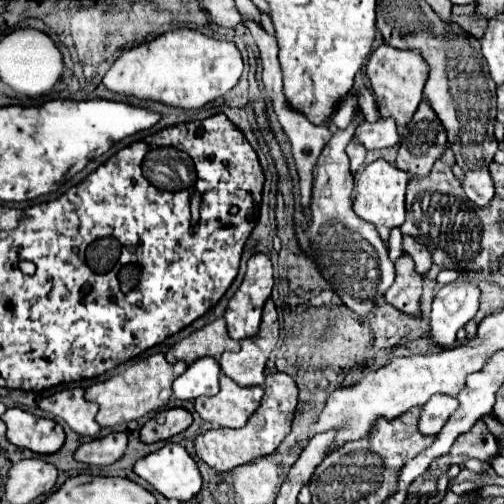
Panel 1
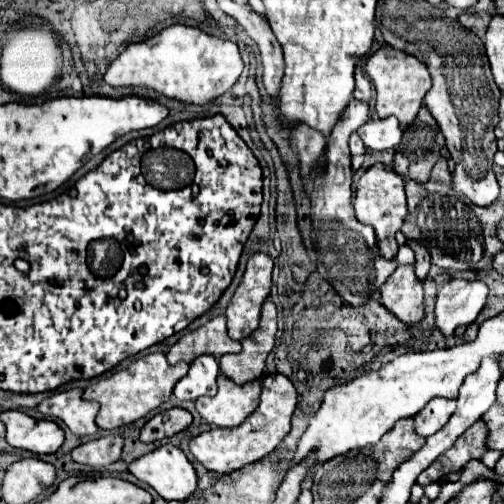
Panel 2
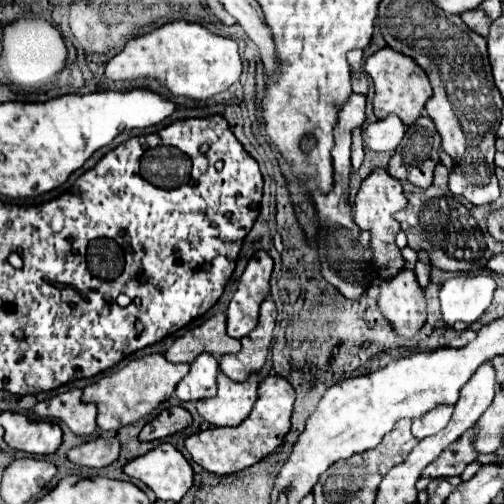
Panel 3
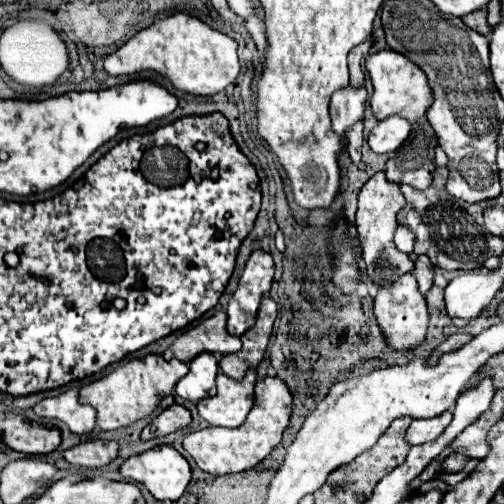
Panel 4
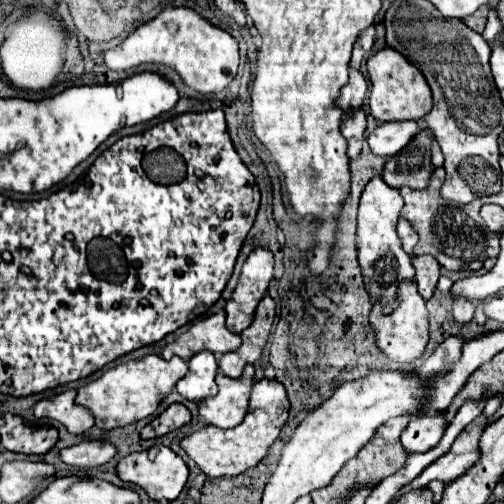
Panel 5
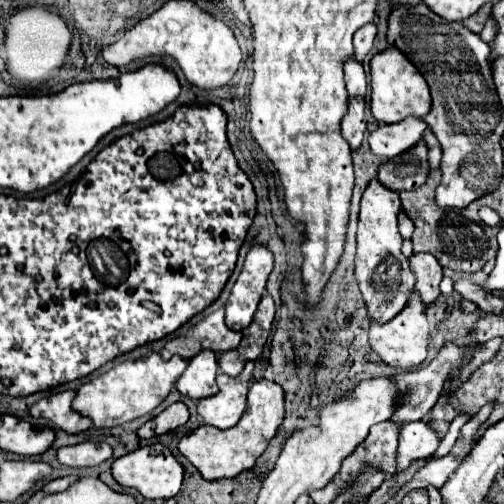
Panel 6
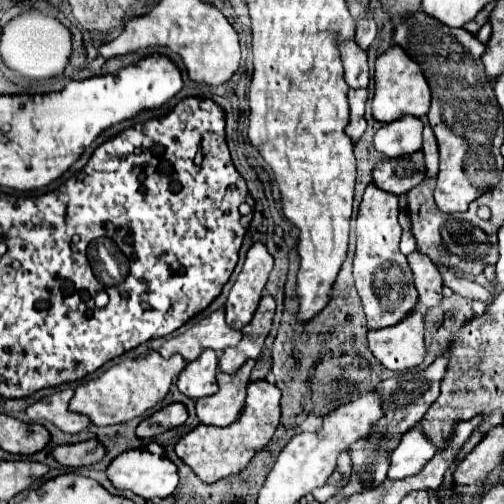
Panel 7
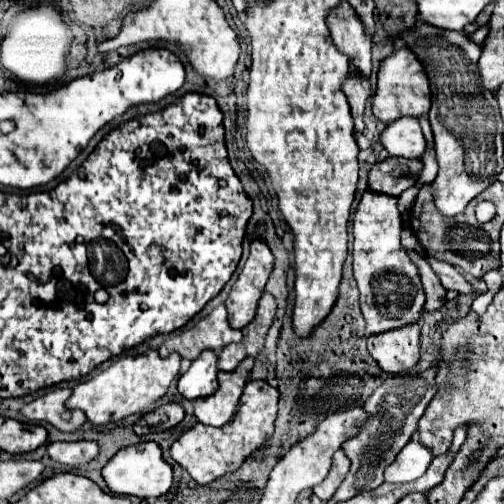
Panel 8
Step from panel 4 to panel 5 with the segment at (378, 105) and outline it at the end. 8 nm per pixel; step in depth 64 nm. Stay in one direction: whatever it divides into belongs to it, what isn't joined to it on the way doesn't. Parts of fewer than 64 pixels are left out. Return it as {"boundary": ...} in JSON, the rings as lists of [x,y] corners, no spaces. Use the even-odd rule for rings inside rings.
{"boundary":[[[384,48],[372,54],[366,66],[368,66],[370,82],[372,82],[368,104],[370,104],[372,116],[378,122],[420,120],[432,110],[432,92],[428,88],[428,82],[424,80],[424,74],[394,48]]]}

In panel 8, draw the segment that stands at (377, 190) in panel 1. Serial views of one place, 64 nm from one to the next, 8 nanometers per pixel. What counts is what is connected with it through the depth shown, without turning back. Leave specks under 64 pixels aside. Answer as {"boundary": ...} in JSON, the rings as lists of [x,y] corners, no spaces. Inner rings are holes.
{"boundary":[[[366,190],[354,214],[354,278],[360,290],[360,306],[366,320],[366,336],[412,324],[420,318],[424,292],[416,266],[400,246],[400,212],[394,196]]]}

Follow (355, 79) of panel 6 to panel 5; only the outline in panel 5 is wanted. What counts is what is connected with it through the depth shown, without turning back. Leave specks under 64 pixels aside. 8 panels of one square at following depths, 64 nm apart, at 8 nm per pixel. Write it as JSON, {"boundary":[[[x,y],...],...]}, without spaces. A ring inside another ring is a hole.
{"boundary":[[[350,70],[350,80],[340,90],[340,96],[336,98],[336,106],[342,110],[344,116],[350,116],[352,112],[356,112],[356,110],[362,108],[366,92],[368,92],[368,84],[366,84],[362,72]]]}

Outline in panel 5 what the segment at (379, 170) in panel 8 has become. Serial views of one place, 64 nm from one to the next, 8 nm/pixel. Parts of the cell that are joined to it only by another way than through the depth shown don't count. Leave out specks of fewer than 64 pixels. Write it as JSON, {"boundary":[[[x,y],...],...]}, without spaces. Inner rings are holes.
{"boundary":[[[422,128],[412,138],[408,148],[402,148],[396,156],[392,156],[382,172],[382,178],[392,188],[410,186],[414,190],[422,190],[428,186],[434,166],[430,162],[430,146],[432,134],[428,128]]]}

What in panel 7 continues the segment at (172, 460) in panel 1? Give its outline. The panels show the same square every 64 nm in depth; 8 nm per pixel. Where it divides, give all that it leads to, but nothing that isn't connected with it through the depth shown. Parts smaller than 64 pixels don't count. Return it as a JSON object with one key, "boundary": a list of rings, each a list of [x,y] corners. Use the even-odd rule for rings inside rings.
{"boundary":[[[148,442],[142,448],[128,450],[120,454],[118,458],[112,460],[112,464],[106,470],[110,482],[118,490],[130,490],[142,498],[168,498],[174,494],[180,478],[178,478],[178,468],[172,460],[168,460],[166,450],[158,442]]]}

